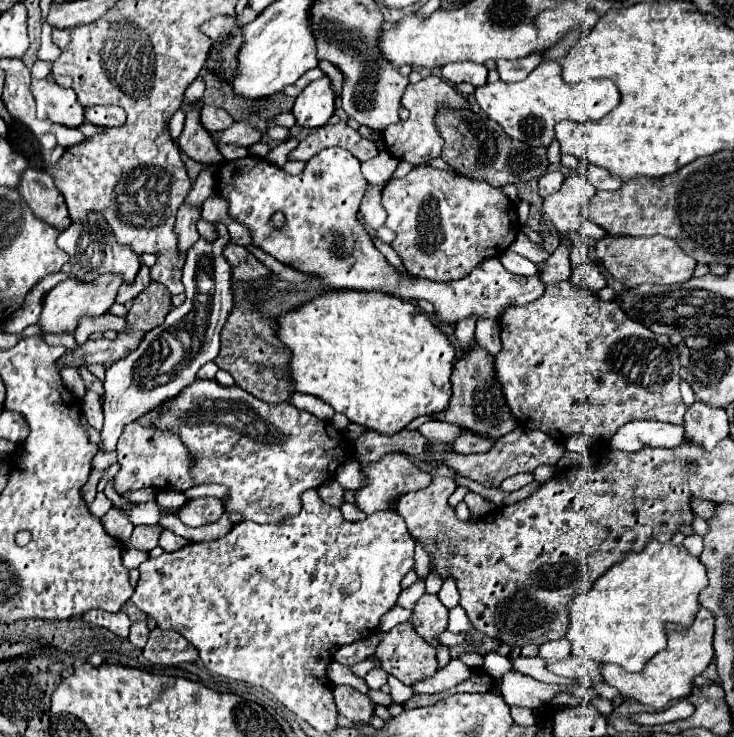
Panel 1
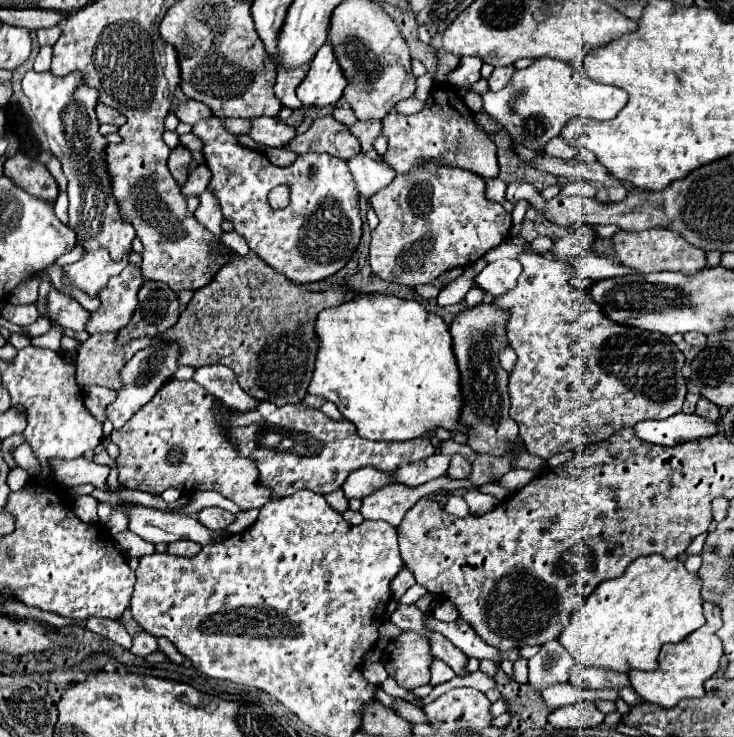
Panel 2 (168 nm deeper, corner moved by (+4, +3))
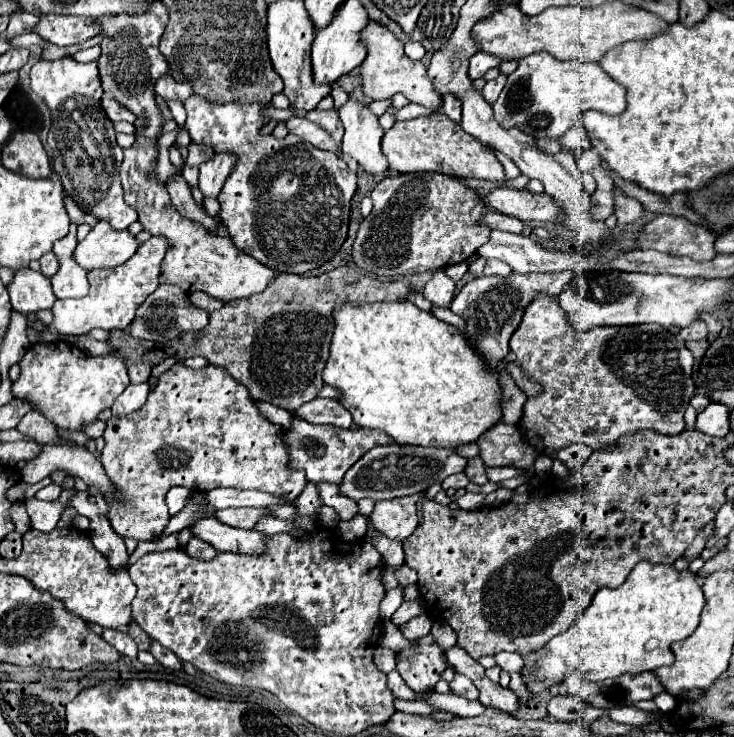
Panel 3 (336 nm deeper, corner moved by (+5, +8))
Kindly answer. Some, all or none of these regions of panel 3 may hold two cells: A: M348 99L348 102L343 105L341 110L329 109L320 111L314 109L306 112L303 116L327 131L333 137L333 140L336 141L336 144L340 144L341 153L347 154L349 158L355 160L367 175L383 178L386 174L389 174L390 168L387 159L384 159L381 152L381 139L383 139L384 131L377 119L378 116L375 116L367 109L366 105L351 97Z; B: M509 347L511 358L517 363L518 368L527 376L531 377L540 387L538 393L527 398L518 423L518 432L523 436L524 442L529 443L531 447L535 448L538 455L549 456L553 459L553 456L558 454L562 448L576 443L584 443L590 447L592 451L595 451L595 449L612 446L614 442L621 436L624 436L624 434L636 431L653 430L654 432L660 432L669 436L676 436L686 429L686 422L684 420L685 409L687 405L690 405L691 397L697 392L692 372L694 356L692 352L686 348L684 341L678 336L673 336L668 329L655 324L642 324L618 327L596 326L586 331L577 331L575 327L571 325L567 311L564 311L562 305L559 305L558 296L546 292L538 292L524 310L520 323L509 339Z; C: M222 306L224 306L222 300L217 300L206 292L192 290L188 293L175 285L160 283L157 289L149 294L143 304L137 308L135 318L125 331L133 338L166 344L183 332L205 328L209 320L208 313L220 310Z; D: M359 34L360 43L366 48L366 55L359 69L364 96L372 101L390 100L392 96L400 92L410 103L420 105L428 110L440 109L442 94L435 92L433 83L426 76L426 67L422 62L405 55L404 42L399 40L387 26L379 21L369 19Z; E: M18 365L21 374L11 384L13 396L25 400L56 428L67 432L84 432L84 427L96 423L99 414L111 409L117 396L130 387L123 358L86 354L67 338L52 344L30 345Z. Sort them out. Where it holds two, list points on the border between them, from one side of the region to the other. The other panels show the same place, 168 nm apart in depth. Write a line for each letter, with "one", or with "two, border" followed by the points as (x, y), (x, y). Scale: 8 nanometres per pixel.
A: two, border (338, 111), (338, 117), (344, 128), (340, 145)
B: one
C: two, border (188, 293), (187, 298), (194, 306), (205, 309), (208, 312)
D: one
E: one

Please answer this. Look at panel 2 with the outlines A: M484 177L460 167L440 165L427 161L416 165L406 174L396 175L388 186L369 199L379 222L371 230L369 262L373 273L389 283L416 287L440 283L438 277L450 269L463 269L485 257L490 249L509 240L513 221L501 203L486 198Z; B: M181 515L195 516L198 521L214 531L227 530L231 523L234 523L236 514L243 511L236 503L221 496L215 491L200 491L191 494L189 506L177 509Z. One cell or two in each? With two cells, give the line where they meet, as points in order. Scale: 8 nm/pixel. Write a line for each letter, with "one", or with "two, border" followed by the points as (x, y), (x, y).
A: one
B: two, border (235, 514), (220, 506), (212, 505), (202, 508), (194, 515)

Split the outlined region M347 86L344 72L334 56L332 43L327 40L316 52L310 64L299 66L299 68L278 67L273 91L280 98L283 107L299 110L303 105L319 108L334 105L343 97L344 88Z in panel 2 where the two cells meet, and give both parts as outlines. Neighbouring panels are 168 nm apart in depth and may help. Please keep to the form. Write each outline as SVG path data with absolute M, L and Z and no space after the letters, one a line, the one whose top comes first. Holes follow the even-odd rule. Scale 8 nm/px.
M327 40L313 57L306 78L297 87L296 93L301 104L320 108L337 103L347 86L332 43Z
M309 64L299 66L299 68L278 67L273 91L280 98L283 107L293 110L303 107L297 97L296 90L306 78L308 70Z

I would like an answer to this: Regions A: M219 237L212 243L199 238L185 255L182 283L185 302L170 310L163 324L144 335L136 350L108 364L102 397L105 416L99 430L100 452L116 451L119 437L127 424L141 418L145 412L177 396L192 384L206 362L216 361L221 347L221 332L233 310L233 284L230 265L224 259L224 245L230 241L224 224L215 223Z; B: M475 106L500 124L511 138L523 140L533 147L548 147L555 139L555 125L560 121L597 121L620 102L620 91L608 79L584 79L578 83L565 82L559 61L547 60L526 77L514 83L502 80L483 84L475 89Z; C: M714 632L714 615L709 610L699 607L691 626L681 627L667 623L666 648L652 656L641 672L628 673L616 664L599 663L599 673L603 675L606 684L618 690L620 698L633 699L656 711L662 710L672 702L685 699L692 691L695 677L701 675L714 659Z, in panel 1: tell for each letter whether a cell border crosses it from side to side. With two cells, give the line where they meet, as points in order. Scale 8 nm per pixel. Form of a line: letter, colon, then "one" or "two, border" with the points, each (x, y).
A: one
B: one
C: one

